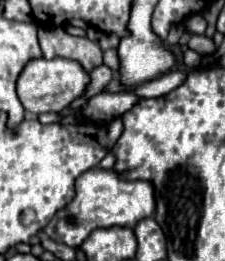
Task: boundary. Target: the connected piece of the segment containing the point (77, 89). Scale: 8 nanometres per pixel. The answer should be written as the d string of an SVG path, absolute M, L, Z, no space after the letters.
M37 58L25 64L23 72L19 74L17 80L17 96L23 104L23 108L29 114L43 114L43 112L59 112L67 108L75 98L79 98L85 92L85 86L89 82L87 72L73 60L67 58Z

